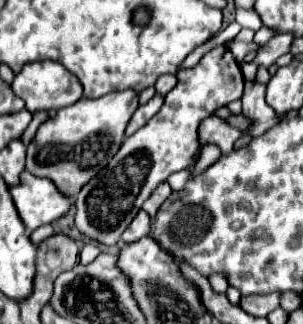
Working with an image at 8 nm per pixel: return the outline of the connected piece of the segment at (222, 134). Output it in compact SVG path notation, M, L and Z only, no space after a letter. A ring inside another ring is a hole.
M212 116L210 120L204 120L200 124L200 144L206 144L206 142L212 142L216 144L222 152L230 152L230 148L234 148L236 140L240 140L244 134L230 126L224 118L218 118L218 116Z

